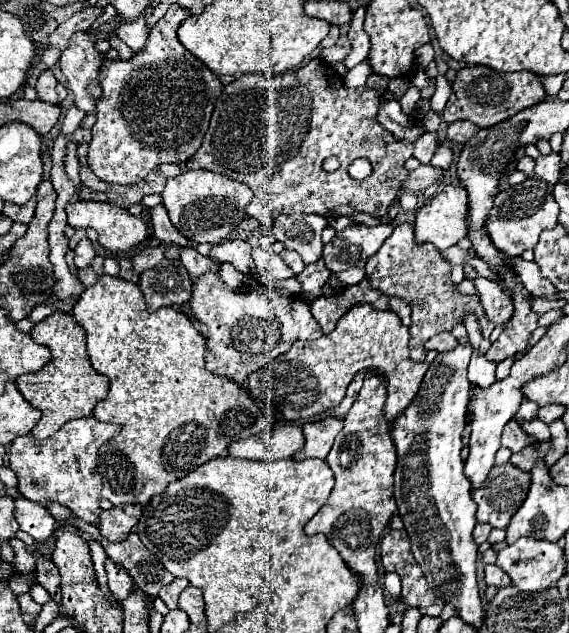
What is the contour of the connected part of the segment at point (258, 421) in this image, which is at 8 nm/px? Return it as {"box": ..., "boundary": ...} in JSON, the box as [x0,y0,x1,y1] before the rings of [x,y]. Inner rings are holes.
{"box":[72,274,274,504],"boundary":[[[106,274],[98,276],[94,286],[84,288],[72,314],[86,330],[92,368],[110,378],[108,396],[96,404],[94,416],[102,422],[122,426],[120,434],[108,440],[98,454],[102,498],[112,504],[146,504],[170,482],[186,476],[210,458],[228,456],[230,442],[262,434],[272,426],[274,416],[260,412],[258,404],[234,380],[206,370],[206,338],[194,328],[192,320],[172,306],[148,312],[142,290],[134,282]]]}

